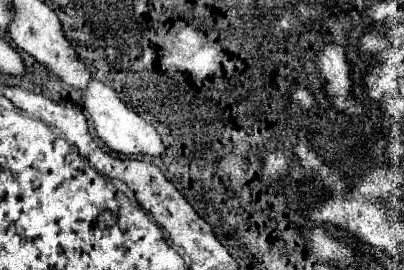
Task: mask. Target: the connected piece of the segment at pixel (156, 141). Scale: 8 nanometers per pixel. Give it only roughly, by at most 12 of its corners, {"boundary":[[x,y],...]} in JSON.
{"boundary":[[96,78],[80,90],[98,138],[120,154],[164,154],[154,126]]}

